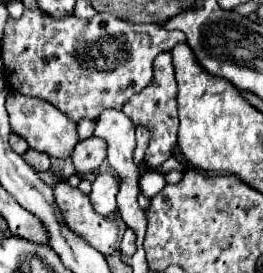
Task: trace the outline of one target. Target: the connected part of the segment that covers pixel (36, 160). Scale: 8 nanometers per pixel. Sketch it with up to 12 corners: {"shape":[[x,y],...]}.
{"shape":[[35,149],[23,159],[39,173],[51,169],[51,157]]}

